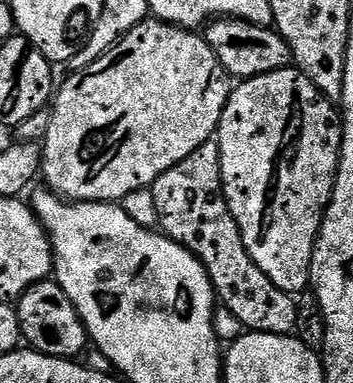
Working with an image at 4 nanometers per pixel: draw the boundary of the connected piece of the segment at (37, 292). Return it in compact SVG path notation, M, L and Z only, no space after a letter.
M57 279L41 280L34 284L27 292L22 293L16 301L18 321L22 331L22 340L33 351L45 356L61 356L63 358L78 358L87 351L88 337L86 327L76 310L72 306L72 298L64 294Z

